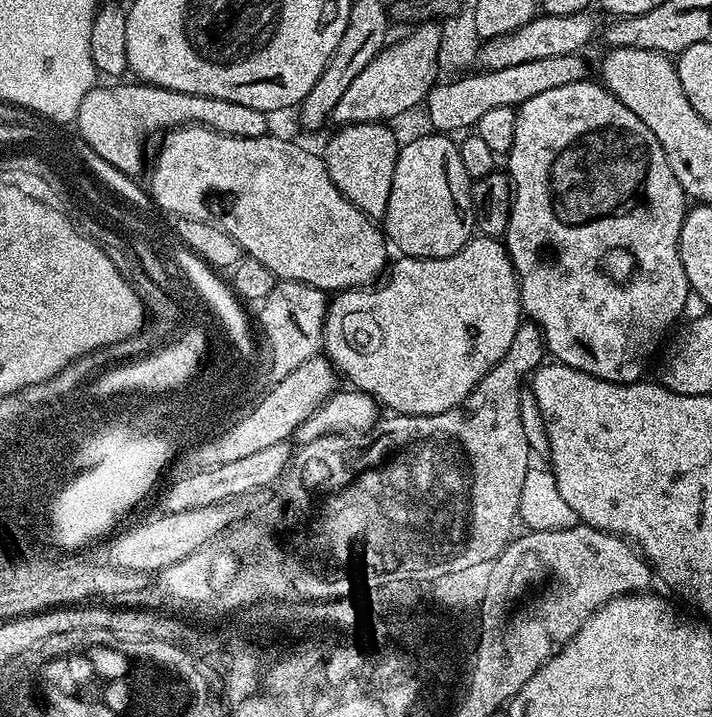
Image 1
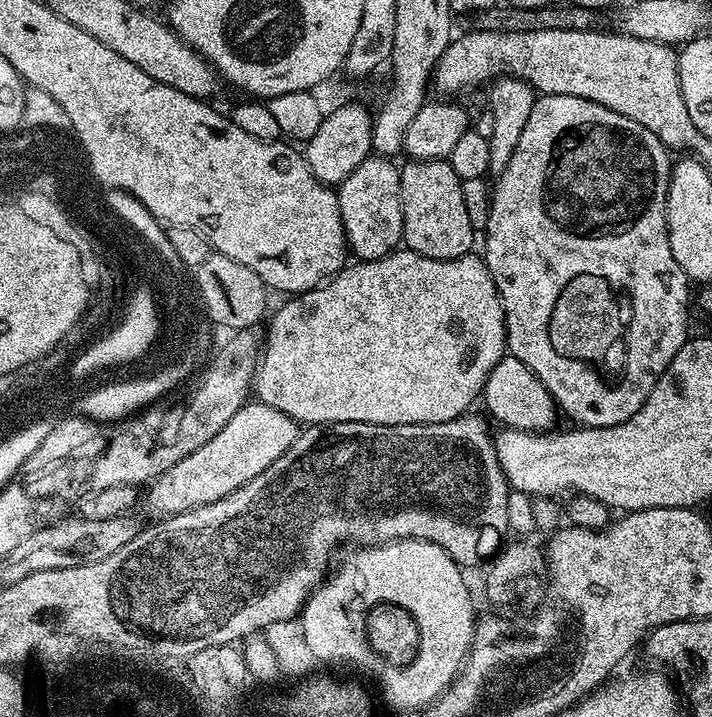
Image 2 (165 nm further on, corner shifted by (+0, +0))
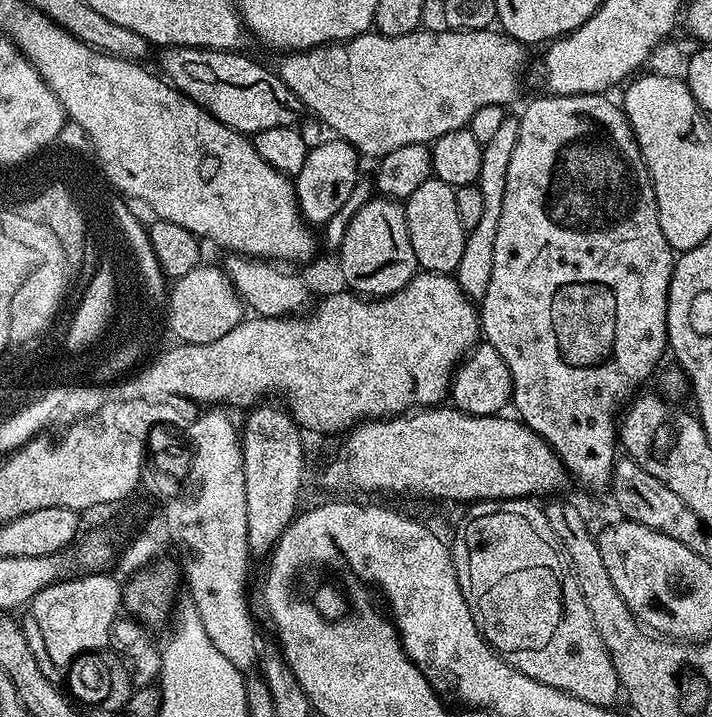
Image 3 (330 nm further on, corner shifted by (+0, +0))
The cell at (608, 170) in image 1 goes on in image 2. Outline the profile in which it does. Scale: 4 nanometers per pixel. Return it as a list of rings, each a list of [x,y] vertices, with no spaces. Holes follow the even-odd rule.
[[[541,95],[536,101],[534,110],[530,110],[530,118],[526,121],[526,130],[522,130],[522,138],[518,138],[518,146],[514,149],[514,154],[510,154],[510,162],[506,166],[506,170],[499,173],[497,180],[500,181],[494,184],[492,209],[486,229],[488,237],[484,240],[482,259],[488,265],[490,274],[494,278],[494,286],[498,290],[500,301],[504,307],[504,325],[508,335],[507,351],[528,367],[542,382],[542,386],[546,386],[546,390],[550,390],[552,399],[556,401],[559,411],[563,415],[565,412],[572,419],[572,422],[586,428],[605,428],[606,426],[621,424],[629,420],[638,409],[643,408],[650,390],[654,390],[658,378],[666,370],[666,366],[670,366],[674,354],[678,354],[678,350],[682,350],[682,346],[690,338],[690,332],[688,332],[688,287],[690,287],[690,281],[687,274],[682,270],[682,266],[678,266],[678,262],[674,262],[674,250],[670,250],[670,238],[668,237],[668,181],[672,178],[673,166],[673,161],[668,160],[668,156],[670,156],[669,149],[665,148],[663,142],[656,137],[655,132],[646,130],[646,126],[642,126],[636,120],[626,118],[598,102],[590,102],[581,96]]]

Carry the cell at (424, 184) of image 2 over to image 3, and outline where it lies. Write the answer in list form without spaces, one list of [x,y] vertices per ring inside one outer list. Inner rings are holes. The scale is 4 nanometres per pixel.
[[[435,178],[422,182],[414,194],[403,201],[406,226],[410,230],[410,246],[414,246],[414,258],[425,272],[455,273],[462,262],[464,237],[466,235],[458,218],[458,205],[454,203],[456,189]]]

